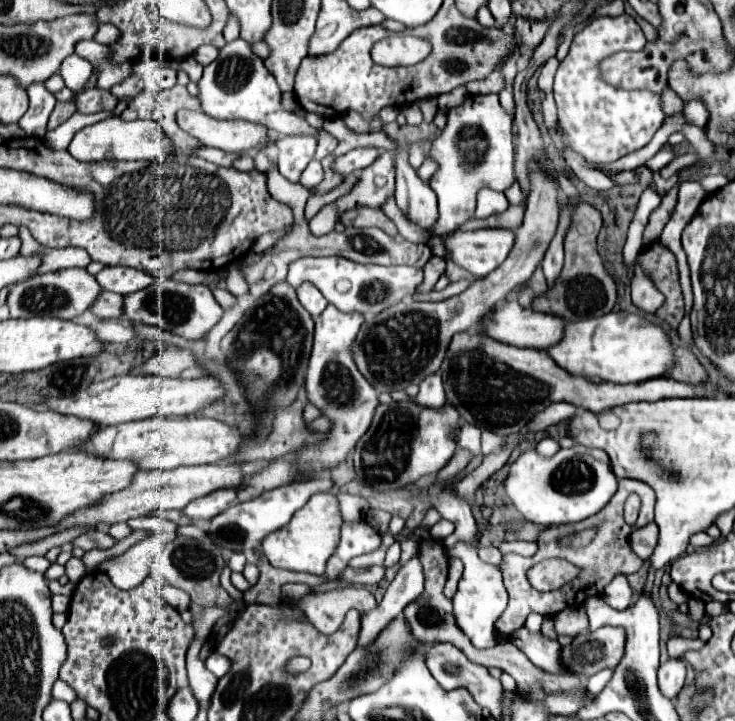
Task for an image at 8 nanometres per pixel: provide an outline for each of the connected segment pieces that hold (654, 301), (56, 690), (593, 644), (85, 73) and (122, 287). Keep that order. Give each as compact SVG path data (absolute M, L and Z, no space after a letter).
M635 264L635 278L631 282L631 296L633 296L633 304L645 312L655 312L665 302L665 296L653 286L653 282L645 276L645 272L639 268L639 264Z
M57 680L55 686L53 686L53 698L71 704L73 700L77 700L77 694L73 694L73 690L63 680Z
M605 626L595 632L583 632L583 634L575 636L569 646L563 646L561 660L573 674L593 676L603 668L615 668L617 662L621 662L621 654L625 654L625 630L621 630L619 626L615 626L615 628Z
M71 54L61 64L61 76L65 80L66 87L73 92L78 92L85 86L89 76L91 76L91 70L93 70L93 66L85 58L81 58L77 54Z
M105 266L97 274L97 282L103 290L117 292L117 294L133 294L137 290L143 290L145 286L151 286L155 280L153 276L135 270L135 268L123 268L123 266Z

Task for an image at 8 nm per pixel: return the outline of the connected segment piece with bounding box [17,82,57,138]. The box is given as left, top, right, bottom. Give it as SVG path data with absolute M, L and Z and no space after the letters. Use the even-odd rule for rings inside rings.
M35 82L33 86L27 88L29 92L29 110L19 118L17 124L21 124L23 130L31 130L31 136L43 138L49 114L53 112L55 106L55 96L47 90L43 82Z

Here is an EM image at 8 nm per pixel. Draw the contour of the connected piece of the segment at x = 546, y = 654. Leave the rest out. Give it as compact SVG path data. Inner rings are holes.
M525 626L513 632L511 642L539 668L553 674L569 674L563 662L557 662L557 654L561 652L561 644L557 640L545 640L543 634L531 634Z

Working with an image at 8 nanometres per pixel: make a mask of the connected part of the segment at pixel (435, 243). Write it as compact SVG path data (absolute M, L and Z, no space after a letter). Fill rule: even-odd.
M433 236L428 242L433 255L439 257L446 257L448 254L445 245L444 245L445 236Z

